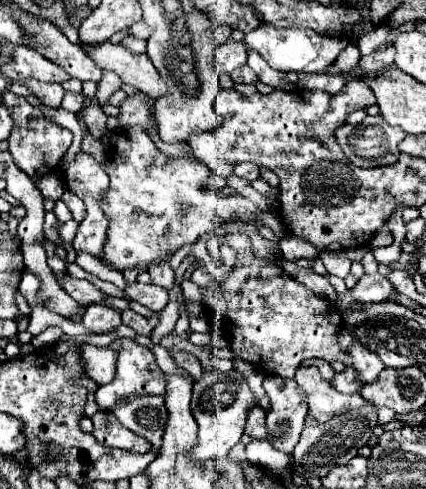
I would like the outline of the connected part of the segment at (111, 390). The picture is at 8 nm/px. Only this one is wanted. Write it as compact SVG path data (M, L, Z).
M116 339L110 343L110 349L116 351L116 375L110 385L98 387L96 403L100 411L110 411L118 399L132 397L132 395L164 395L166 379L162 379L162 371L156 365L154 353L148 347L138 345L134 339Z

